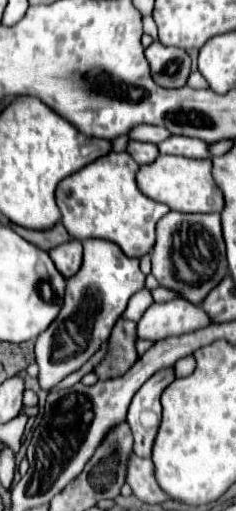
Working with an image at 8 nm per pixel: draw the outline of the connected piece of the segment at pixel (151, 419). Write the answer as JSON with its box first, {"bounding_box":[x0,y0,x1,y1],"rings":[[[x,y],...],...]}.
{"bounding_box":[127,369,175,457],"rings":[[[159,369],[155,377],[149,377],[141,389],[135,393],[129,411],[127,423],[133,431],[135,445],[133,451],[139,457],[151,457],[153,441],[161,423],[161,393],[175,381],[175,369]]]}

